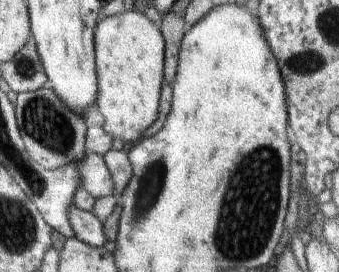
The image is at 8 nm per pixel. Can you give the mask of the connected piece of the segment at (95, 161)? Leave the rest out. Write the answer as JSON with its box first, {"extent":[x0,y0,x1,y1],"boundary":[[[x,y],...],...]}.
{"extent":[75,152,115,199],"boundary":[[[85,152],[75,165],[75,171],[77,169],[79,169],[79,175],[81,175],[81,187],[89,195],[93,195],[95,199],[113,195],[115,185],[113,185],[113,179],[109,175],[103,156],[97,155],[97,153]]]}

